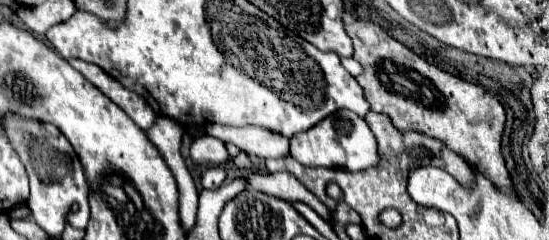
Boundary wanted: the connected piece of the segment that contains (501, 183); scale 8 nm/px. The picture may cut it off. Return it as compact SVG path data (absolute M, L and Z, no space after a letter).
M355 20L345 28L355 46L353 58L365 70L361 76L357 76L357 82L363 86L371 110L387 114L393 126L401 132L413 130L441 140L469 166L475 166L475 170L489 178L501 192L517 196L501 154L501 138L507 118L499 100L495 100L481 86L431 66L407 46L391 38L379 24Z

